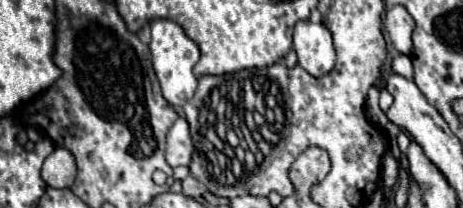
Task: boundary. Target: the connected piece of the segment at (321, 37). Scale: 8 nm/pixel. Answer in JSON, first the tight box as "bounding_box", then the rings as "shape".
{"bounding_box":[293,20,337,78],"shape":[[[309,20],[297,22],[293,30],[293,50],[297,52],[299,66],[315,78],[329,74],[335,66],[337,56],[333,40],[323,24],[313,24]]]}

